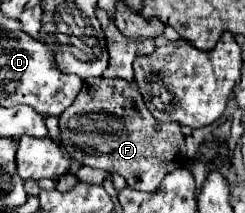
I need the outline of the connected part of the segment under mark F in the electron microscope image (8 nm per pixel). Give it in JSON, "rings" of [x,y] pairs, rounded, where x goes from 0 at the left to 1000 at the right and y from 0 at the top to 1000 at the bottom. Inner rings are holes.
{"rings":[[[424,357],[359,366],[327,423],[327,451],[302,469],[294,498],[278,498],[278,516],[237,563],[245,563],[245,667],[261,704],[286,723],[286,742],[302,742],[343,779],[433,798],[441,817],[490,817],[547,892],[620,901],[653,873],[653,845],[686,808],[767,770],[751,629],[735,610],[735,582],[645,573],[596,507],[555,413],[555,385],[522,385],[498,366],[424,366]]]}

